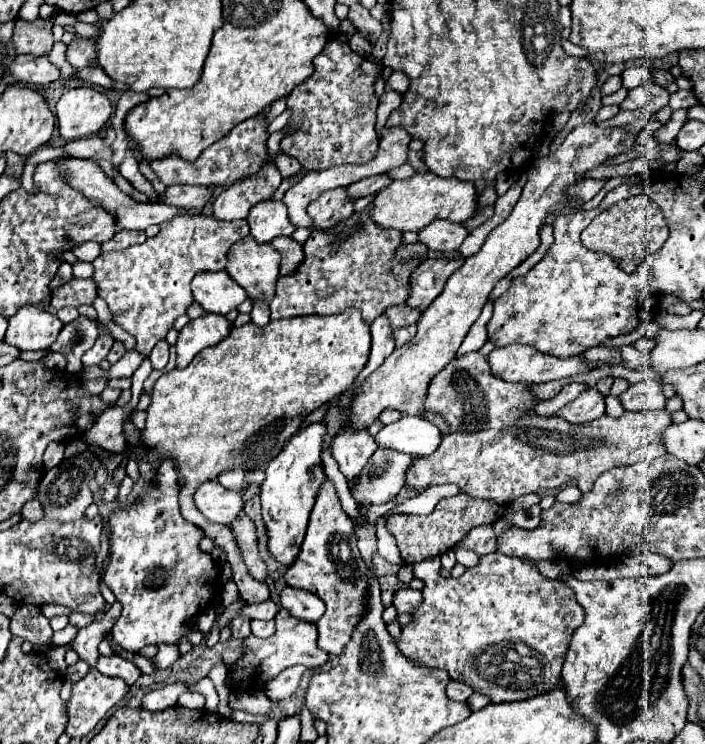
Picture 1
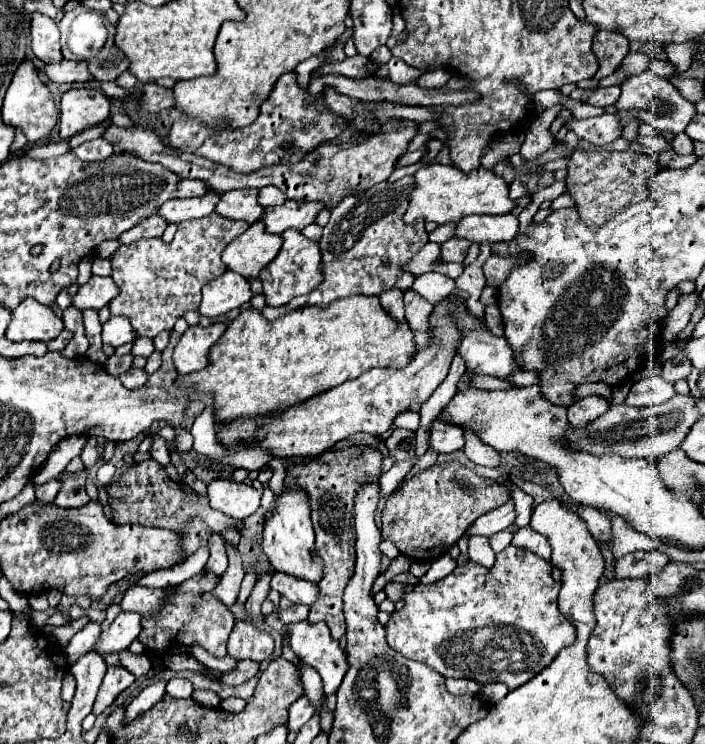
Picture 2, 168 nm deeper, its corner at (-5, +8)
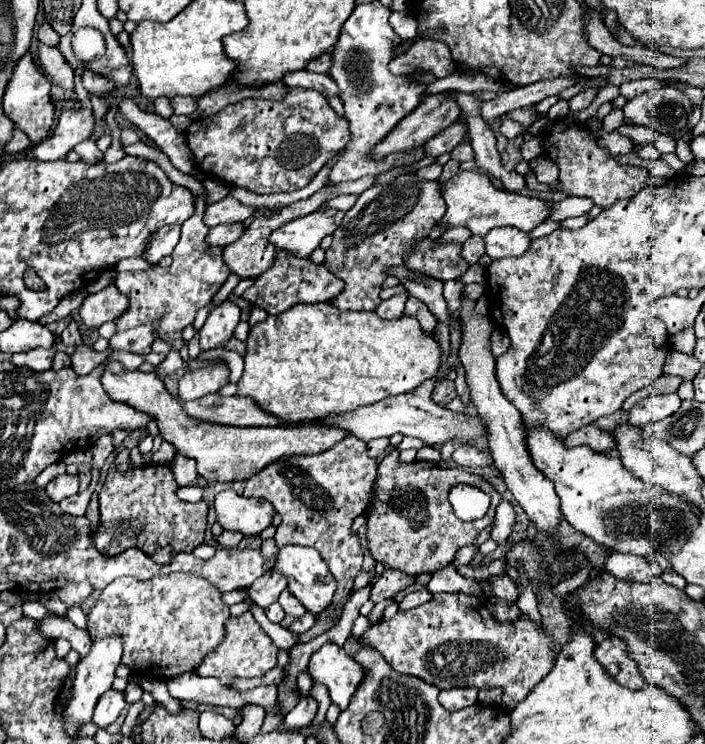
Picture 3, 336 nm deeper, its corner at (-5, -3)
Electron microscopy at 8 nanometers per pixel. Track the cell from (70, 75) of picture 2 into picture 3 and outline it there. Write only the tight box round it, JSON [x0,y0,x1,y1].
[81,70,113,96]

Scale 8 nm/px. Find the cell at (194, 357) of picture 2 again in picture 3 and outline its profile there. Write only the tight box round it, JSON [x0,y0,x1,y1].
[179,360,229,400]

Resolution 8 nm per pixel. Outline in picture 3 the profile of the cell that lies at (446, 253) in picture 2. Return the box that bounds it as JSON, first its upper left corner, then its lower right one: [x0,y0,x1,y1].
[461,236,485,264]

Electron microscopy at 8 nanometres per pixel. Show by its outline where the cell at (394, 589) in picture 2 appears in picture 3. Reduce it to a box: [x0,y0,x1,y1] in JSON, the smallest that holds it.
[371,570,415,604]

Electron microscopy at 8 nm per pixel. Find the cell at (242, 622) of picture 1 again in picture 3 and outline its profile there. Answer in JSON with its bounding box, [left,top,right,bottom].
[249,570,287,608]

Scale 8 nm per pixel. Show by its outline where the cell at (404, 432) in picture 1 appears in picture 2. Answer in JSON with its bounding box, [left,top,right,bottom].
[429,421,465,453]

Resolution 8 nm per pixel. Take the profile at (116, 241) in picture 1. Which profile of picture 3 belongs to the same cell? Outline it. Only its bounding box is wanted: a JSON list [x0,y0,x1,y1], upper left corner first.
[143,224,181,264]

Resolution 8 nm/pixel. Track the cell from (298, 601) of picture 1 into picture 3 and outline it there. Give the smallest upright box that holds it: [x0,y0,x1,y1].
[277,592,307,618]

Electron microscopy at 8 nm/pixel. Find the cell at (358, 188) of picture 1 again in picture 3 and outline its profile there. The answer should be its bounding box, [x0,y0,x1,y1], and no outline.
[423,124,465,158]

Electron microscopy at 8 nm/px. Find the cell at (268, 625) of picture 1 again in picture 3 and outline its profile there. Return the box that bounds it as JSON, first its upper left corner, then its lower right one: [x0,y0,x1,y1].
[289,614,315,634]

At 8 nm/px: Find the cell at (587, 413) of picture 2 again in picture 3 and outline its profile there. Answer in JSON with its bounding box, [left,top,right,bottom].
[563,424,615,452]

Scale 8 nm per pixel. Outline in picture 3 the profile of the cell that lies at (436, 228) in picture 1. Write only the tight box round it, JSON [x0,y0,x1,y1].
[483,228,531,258]

